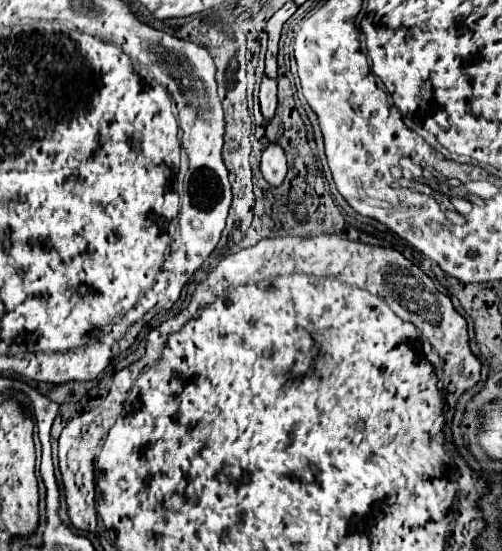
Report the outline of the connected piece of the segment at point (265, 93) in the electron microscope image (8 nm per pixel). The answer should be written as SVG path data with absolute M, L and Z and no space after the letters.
M265 77L259 89L259 105L265 121L271 121L275 117L275 107L277 107L277 81Z

